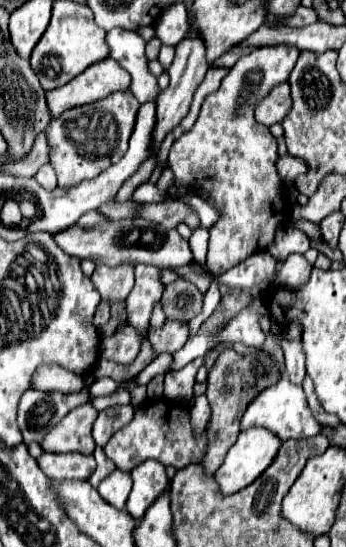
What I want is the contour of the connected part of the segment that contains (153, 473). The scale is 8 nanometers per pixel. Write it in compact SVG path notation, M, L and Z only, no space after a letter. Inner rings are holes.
M149 459L141 463L141 467L135 467L131 471L133 477L133 491L127 499L127 511L135 519L143 519L147 509L153 505L153 501L169 489L169 479L165 475L165 467L157 461Z

